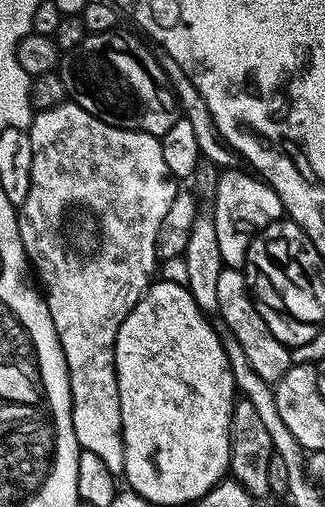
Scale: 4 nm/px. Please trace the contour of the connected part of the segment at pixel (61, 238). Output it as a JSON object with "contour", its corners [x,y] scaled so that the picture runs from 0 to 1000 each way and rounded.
{"contour":[[[197,199],[169,211],[138,213],[117,221],[95,237],[89,264],[102,290],[98,353],[86,387],[77,389],[58,424],[65,475],[92,525],[114,536],[117,556],[138,576],[145,607],[163,625],[163,641],[175,649],[188,688],[200,696],[212,759],[218,761],[225,850],[237,854],[243,880],[274,893],[298,893],[298,901],[311,901],[311,909],[323,909],[323,917],[338,925],[345,937],[366,941],[378,937],[378,840],[372,838],[372,799],[366,797],[360,736],[354,734],[354,675],[385,625],[397,625],[397,617],[422,602],[428,588],[449,578],[452,568],[471,556],[465,540],[474,535],[480,540],[483,535],[477,507],[483,452],[495,452],[495,436],[508,430],[508,420],[520,420],[520,404],[532,404],[538,387],[551,383],[557,369],[520,341],[520,325],[508,325],[508,308],[498,306],[489,284],[492,268],[351,250],[286,231],[286,223],[262,223],[262,215],[249,215],[234,203]]]}

